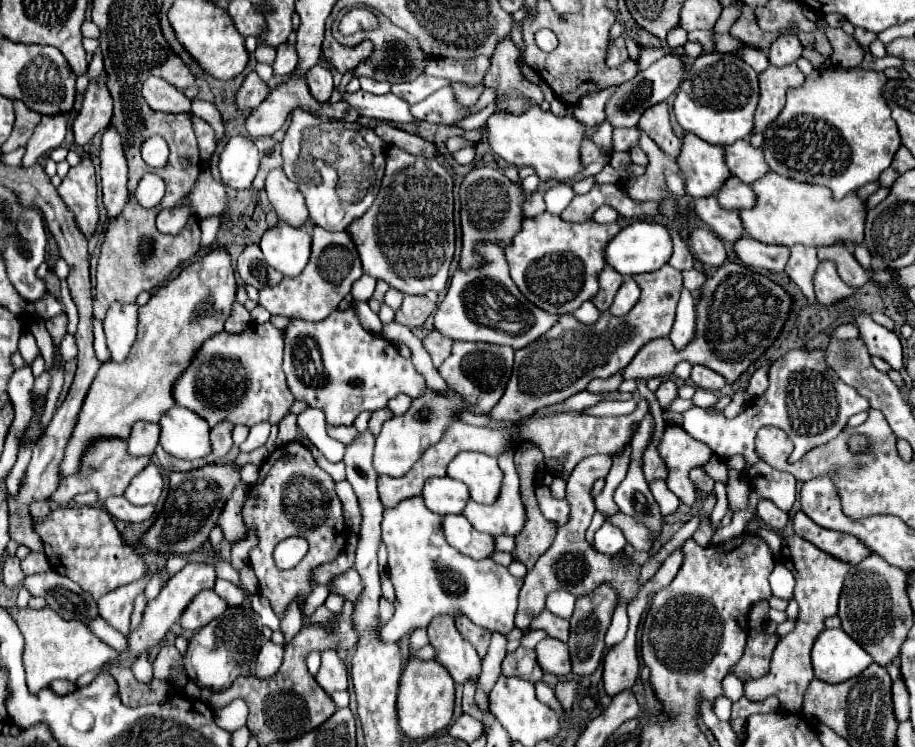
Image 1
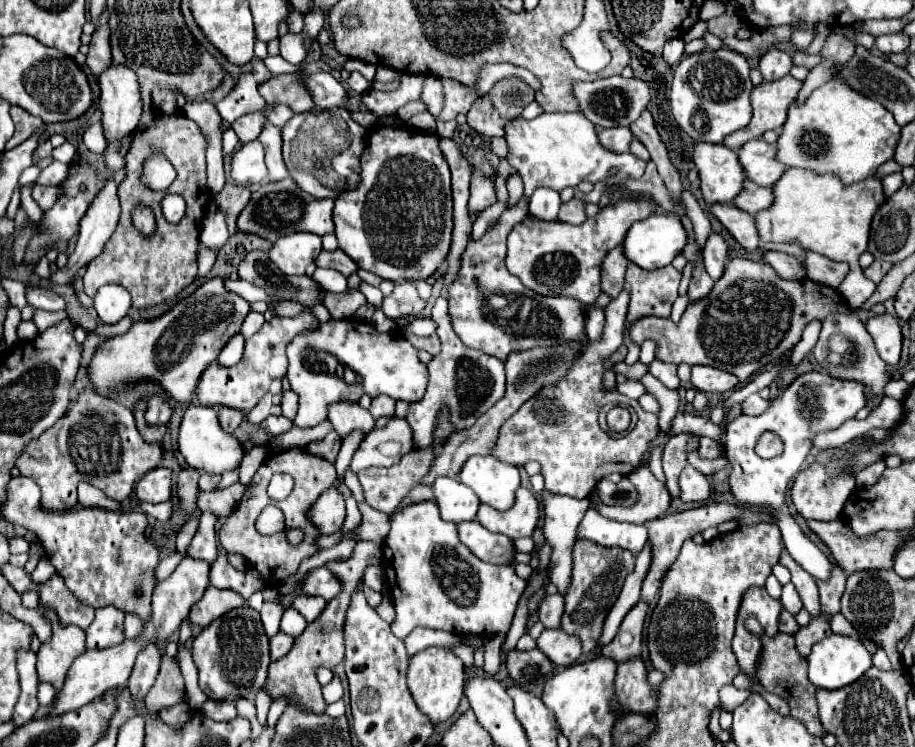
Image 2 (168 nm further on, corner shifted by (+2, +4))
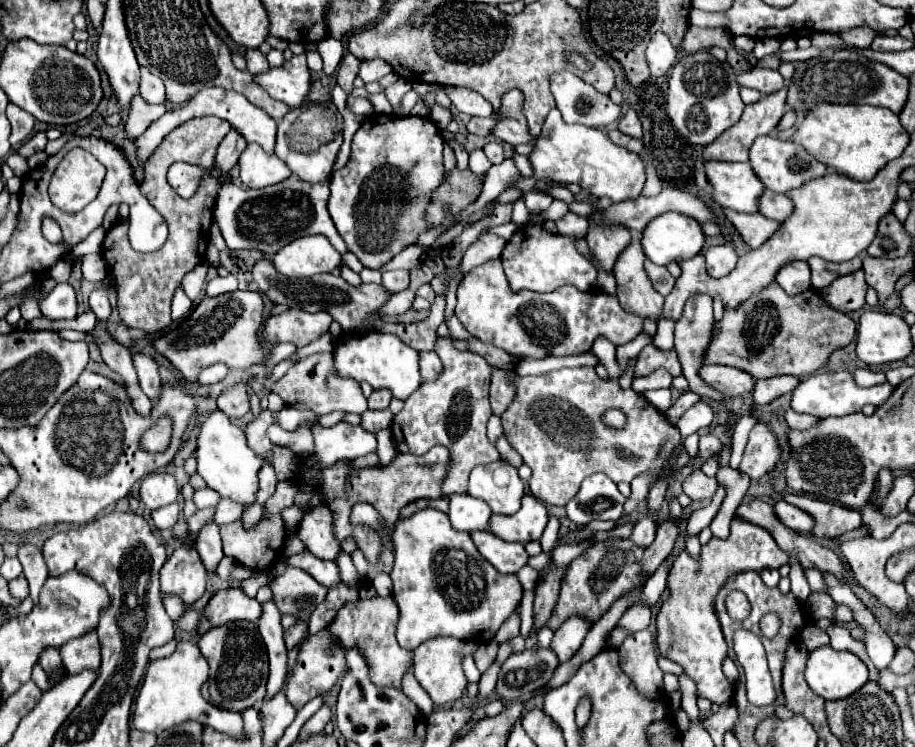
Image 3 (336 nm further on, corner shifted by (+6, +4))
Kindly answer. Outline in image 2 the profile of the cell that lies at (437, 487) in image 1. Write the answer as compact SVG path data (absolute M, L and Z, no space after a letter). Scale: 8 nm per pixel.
M436 478L434 494L436 494L436 504L444 520L454 524L476 520L480 500L462 482L452 478Z

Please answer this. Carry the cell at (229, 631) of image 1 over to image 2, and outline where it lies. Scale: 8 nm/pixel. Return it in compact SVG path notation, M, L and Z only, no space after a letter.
M248 606L230 610L204 628L192 642L192 658L200 674L200 688L212 700L254 698L266 684L270 666L270 644L260 614Z

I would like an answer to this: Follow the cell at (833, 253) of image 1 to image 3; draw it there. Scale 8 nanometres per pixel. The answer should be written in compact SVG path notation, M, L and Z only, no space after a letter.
M812 256L812 258L808 260L808 264L810 264L810 270L812 270L812 286L814 286L816 290L822 290L822 288L830 286L832 280L836 280L836 278L840 278L840 276L846 276L846 274L856 272L856 270L862 268L860 256L852 258L850 262L838 262L838 264L826 262L826 260L822 260L822 258Z

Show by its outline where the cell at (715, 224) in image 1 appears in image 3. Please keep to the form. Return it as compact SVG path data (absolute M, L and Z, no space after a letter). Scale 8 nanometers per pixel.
M724 210L724 216L732 222L732 226L738 230L738 234L750 248L760 248L770 238L770 234L778 230L778 222L764 218L762 214L742 214L734 210Z

